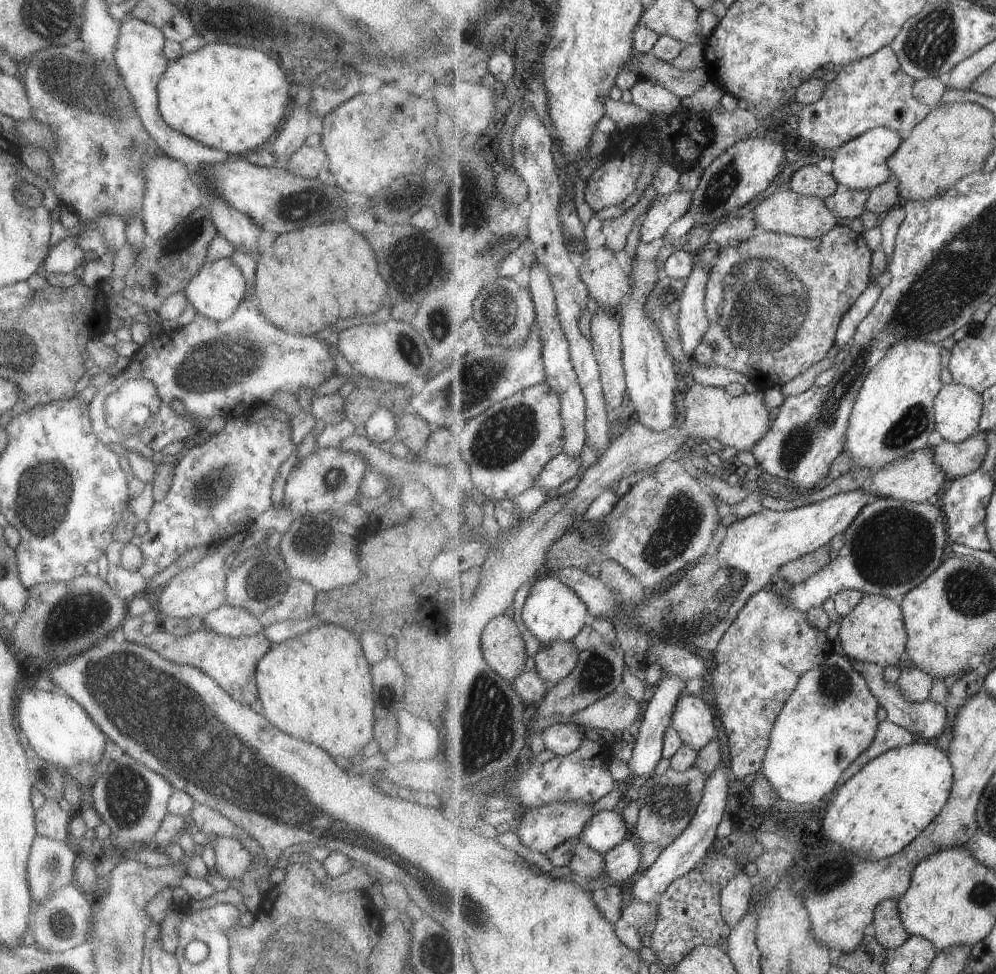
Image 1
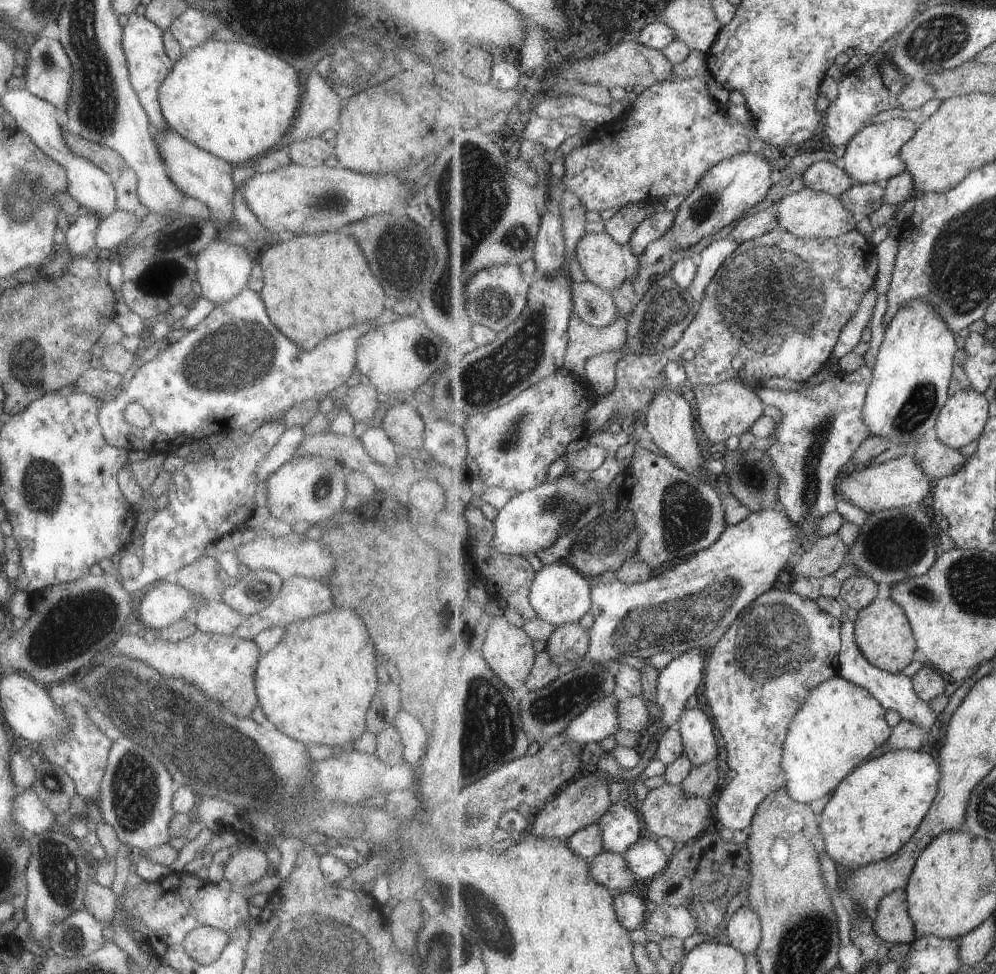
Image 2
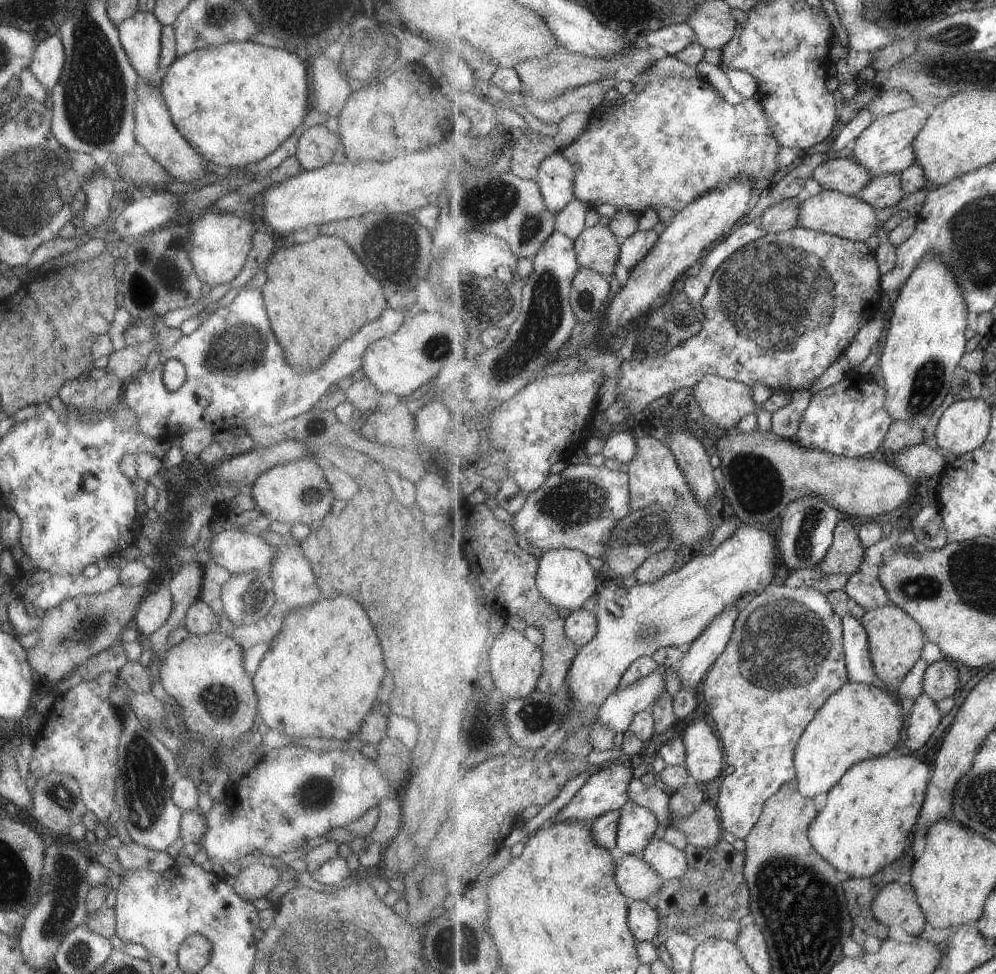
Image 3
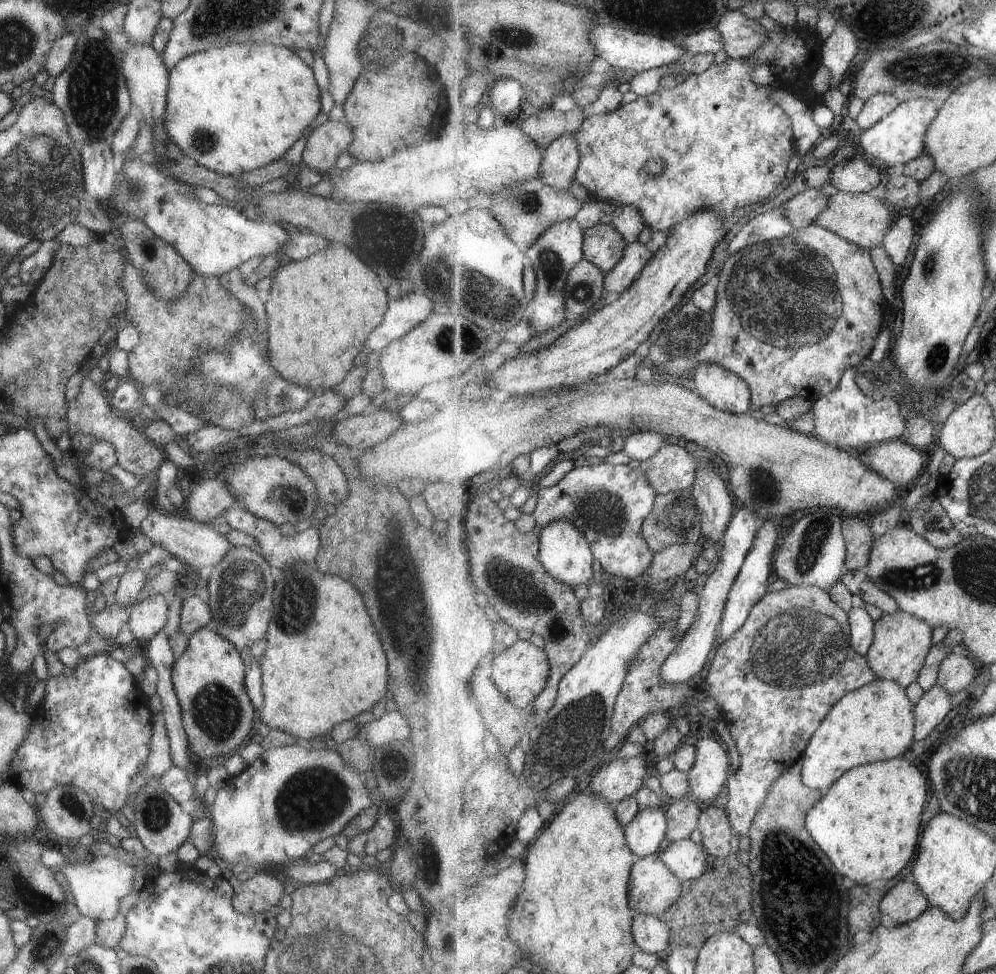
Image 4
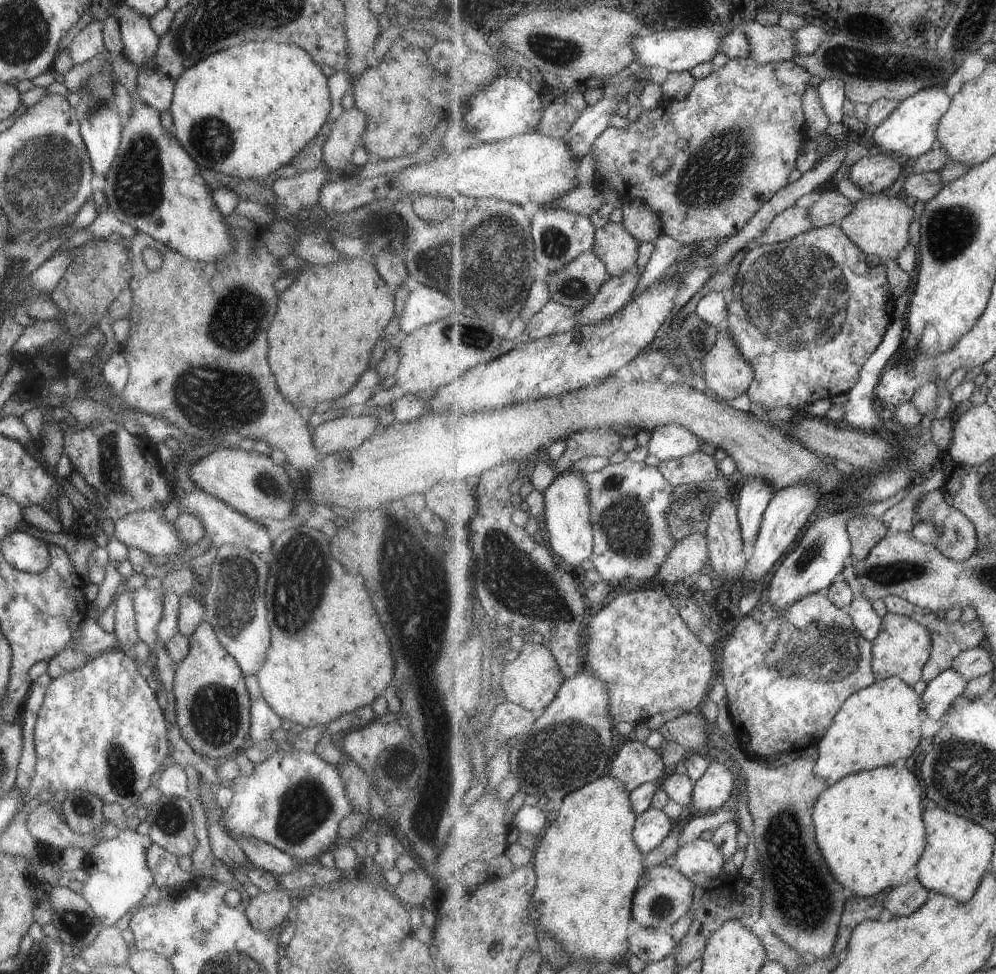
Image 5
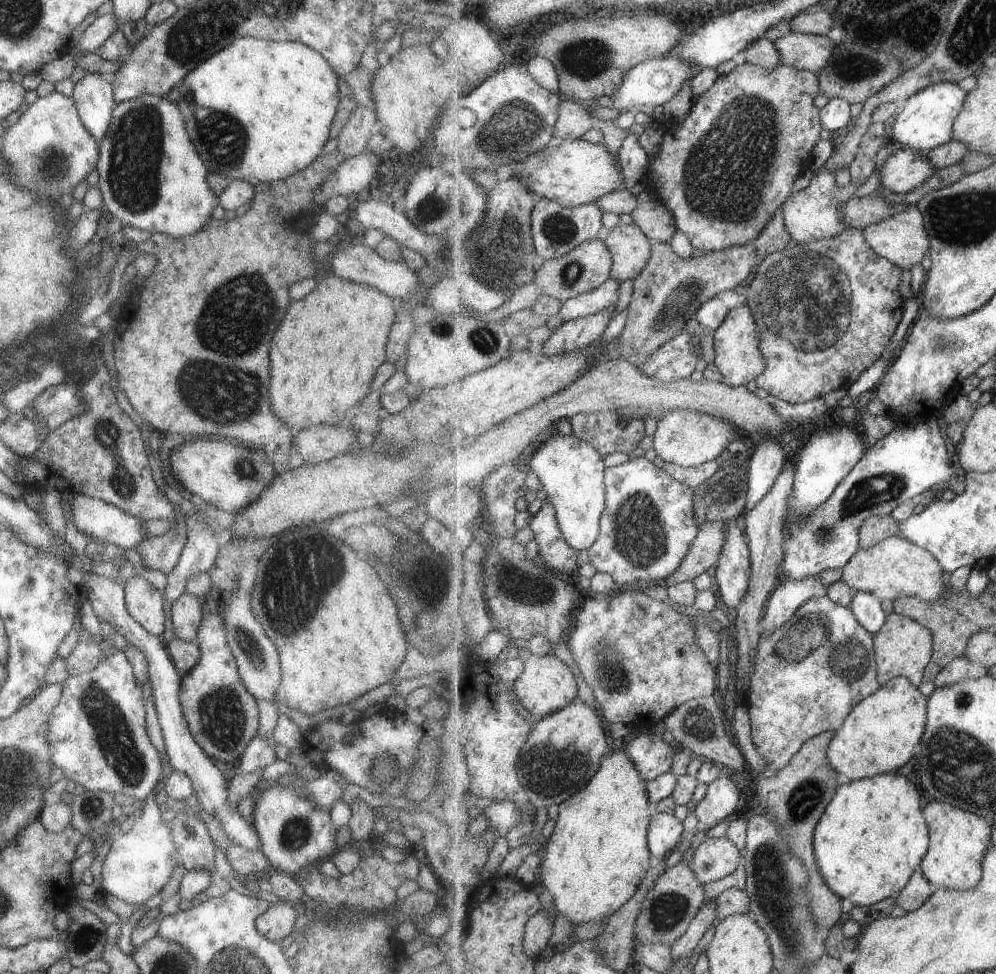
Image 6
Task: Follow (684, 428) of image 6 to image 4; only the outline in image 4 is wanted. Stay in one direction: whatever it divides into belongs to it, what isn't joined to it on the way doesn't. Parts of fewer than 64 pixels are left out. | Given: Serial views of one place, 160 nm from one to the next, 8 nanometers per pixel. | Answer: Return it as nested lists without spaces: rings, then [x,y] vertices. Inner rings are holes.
[[[635,432],[627,436],[621,452],[635,461],[645,461],[661,452],[665,446],[670,446],[667,436],[657,432]]]

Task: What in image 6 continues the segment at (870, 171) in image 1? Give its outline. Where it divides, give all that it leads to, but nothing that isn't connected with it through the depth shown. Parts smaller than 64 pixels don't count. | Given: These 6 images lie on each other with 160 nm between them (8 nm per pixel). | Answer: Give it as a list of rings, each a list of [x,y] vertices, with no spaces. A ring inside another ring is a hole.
[[[938,83],[925,88],[909,98],[900,114],[890,122],[890,136],[903,148],[929,153],[953,141],[953,124],[965,102],[967,102],[967,92],[957,83]]]

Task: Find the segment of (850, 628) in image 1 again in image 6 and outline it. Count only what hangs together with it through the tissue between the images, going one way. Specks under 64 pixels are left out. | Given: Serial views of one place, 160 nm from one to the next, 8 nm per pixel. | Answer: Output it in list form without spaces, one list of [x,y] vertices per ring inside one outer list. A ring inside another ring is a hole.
[[[891,613],[883,629],[874,636],[877,672],[880,684],[887,684],[893,678],[904,677],[915,686],[925,681],[925,670],[933,658],[934,638],[927,626],[911,618]]]

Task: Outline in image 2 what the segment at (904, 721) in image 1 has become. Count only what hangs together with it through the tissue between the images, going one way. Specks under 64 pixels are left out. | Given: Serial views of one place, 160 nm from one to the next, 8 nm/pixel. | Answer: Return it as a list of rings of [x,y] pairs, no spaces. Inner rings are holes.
[[[848,617],[842,619],[842,651],[840,652],[840,675],[849,679],[856,685],[865,687],[887,709],[896,710],[902,719],[909,719],[922,726],[928,733],[931,727],[937,724],[937,713],[931,708],[930,703],[919,698],[914,687],[912,677],[902,673],[892,673],[881,670],[861,652],[856,639],[856,621]]]

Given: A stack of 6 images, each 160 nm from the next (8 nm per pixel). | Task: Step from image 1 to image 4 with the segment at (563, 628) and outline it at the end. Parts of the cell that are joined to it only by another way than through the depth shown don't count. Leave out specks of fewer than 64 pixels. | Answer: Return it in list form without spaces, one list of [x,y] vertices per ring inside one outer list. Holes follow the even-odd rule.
[[[557,520],[553,524],[545,527],[539,534],[540,536],[540,556],[545,570],[561,580],[563,584],[571,586],[571,588],[577,588],[577,586],[589,586],[593,578],[593,564],[595,564],[595,558],[592,550],[592,546],[587,540],[587,536],[571,522],[571,520]]]

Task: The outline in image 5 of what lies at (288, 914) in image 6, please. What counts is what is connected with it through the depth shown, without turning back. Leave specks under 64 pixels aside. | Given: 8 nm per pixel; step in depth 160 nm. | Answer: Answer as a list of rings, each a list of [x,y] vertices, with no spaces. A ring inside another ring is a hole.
[[[277,885],[271,891],[259,892],[257,896],[248,898],[245,918],[254,930],[271,930],[275,926],[283,926],[292,908],[291,902],[286,892]]]

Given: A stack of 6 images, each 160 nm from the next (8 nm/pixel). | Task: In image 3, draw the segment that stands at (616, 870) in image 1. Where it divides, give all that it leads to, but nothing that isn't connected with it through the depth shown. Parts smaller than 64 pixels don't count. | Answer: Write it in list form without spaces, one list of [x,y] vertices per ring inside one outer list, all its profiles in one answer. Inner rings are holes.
[[[664,838],[653,839],[641,858],[654,866],[663,880],[683,878],[690,869],[687,853]]]

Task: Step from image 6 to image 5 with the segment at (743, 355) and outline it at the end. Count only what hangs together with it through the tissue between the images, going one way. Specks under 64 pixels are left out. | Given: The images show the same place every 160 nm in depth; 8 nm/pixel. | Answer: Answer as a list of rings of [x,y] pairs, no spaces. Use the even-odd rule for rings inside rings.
[[[725,327],[719,332],[716,346],[703,358],[702,370],[710,394],[723,400],[747,394],[755,379],[755,370]]]

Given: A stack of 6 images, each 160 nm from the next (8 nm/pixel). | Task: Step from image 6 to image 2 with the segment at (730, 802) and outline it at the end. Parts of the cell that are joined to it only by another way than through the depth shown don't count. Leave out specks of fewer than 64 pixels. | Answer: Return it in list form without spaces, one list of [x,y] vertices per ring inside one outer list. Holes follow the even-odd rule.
[[[698,708],[685,710],[680,718],[680,731],[684,740],[684,754],[694,767],[707,765],[719,756],[715,726],[711,718]]]

